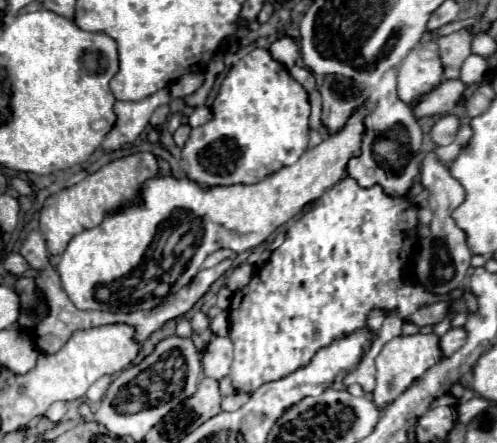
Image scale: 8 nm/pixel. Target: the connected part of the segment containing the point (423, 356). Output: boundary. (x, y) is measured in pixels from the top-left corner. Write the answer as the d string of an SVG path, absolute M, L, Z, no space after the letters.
M412 334L412 336L396 336L392 338L376 356L376 390L374 402L378 408L384 408L394 398L398 398L416 378L420 378L430 366L434 366L442 358L440 354L440 338L436 334Z

